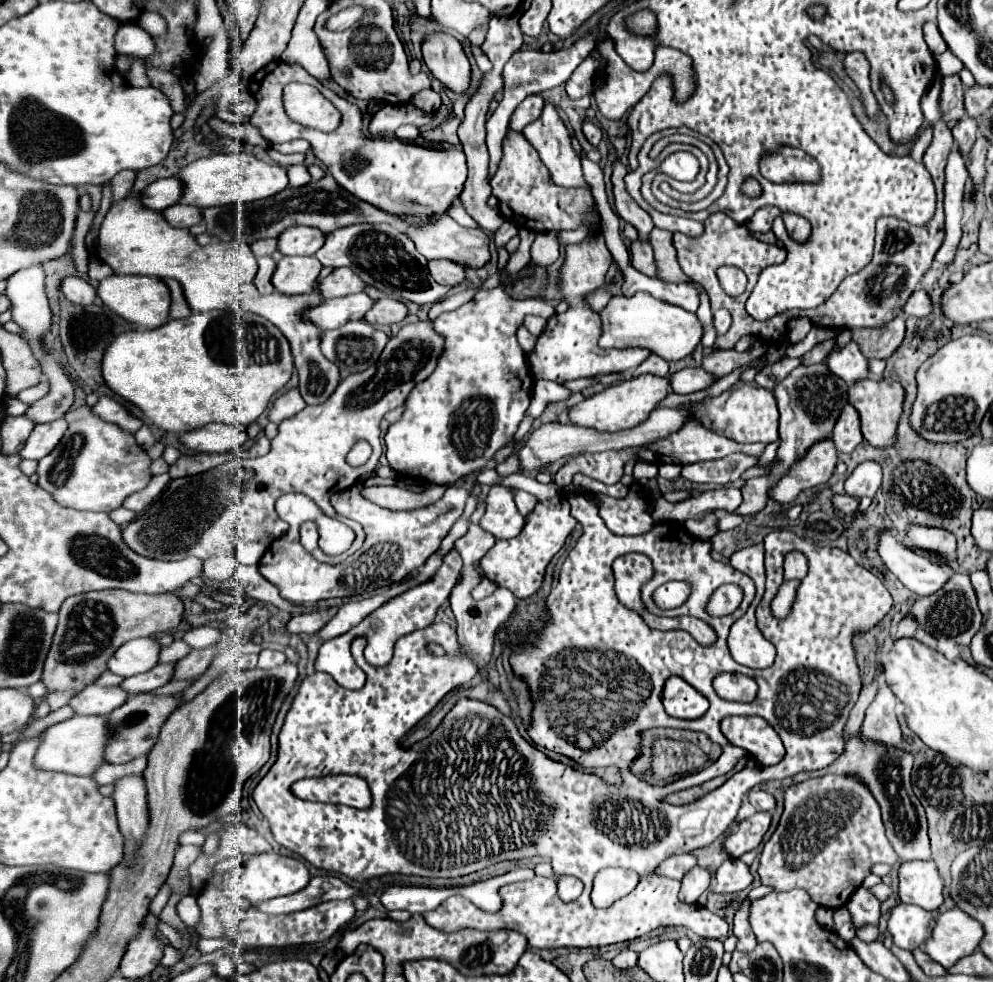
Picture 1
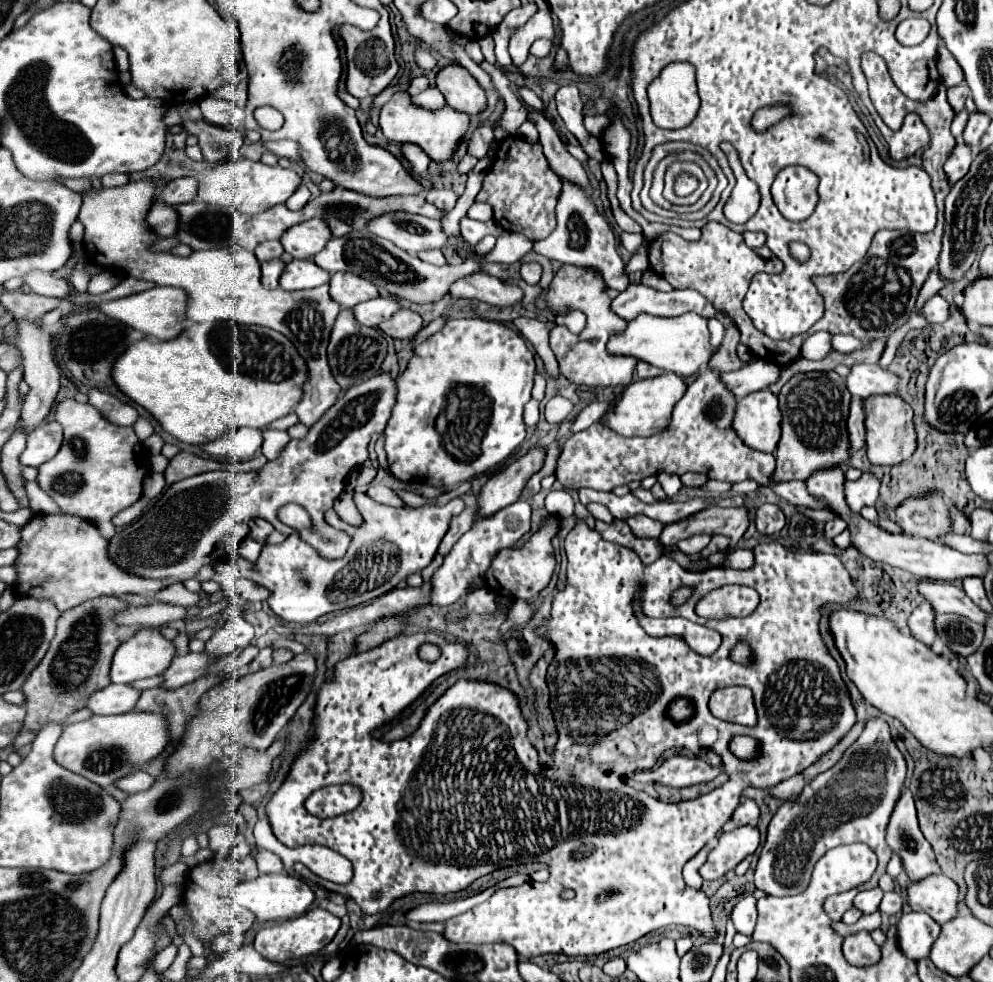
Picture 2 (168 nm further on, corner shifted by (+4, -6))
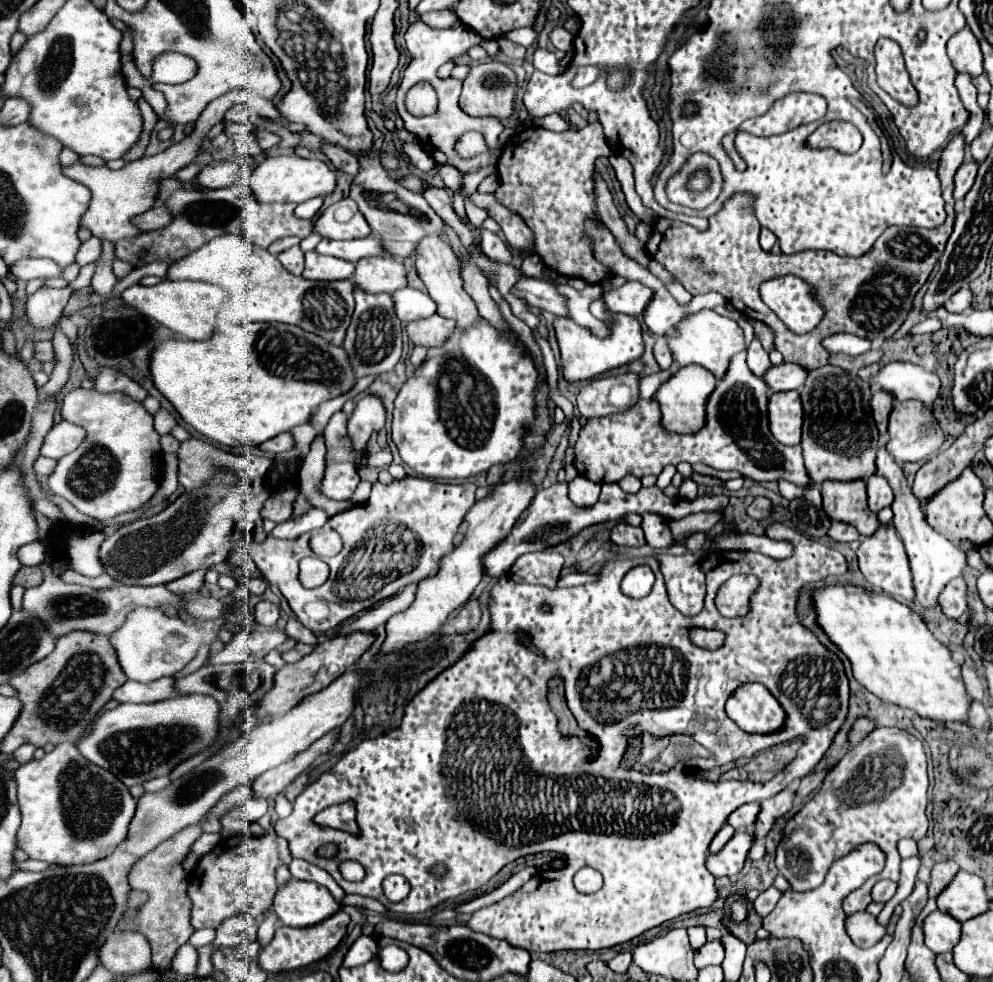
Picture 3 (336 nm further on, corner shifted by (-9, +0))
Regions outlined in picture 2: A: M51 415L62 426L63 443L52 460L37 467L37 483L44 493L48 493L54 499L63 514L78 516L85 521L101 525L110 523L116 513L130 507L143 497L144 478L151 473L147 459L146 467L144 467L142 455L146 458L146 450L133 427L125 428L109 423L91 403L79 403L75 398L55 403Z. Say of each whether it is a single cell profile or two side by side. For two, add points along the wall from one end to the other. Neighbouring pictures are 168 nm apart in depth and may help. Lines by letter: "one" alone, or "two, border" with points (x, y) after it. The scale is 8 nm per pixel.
A: one

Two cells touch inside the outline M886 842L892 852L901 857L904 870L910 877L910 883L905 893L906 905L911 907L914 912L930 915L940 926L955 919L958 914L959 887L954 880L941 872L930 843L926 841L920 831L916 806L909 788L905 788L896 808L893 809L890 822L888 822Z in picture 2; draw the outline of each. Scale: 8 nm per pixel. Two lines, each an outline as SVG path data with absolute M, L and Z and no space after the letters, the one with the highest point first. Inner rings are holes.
M905 788L893 809L890 822L888 822L886 842L893 853L901 857L904 870L906 871L910 882L922 881L925 877L941 873L940 866L936 861L936 857L932 847L924 838L917 819L917 810L913 801L912 792L909 788Z
M942 872L910 882L905 893L906 905L914 912L930 915L940 926L958 914L957 883Z

